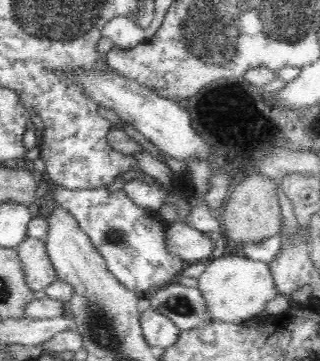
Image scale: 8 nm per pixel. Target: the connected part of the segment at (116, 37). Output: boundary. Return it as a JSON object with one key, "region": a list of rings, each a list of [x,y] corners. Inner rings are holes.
{"region":[[[130,16],[110,19],[102,29],[101,36],[112,41],[113,49],[132,49],[148,40],[144,36],[144,29]]]}

